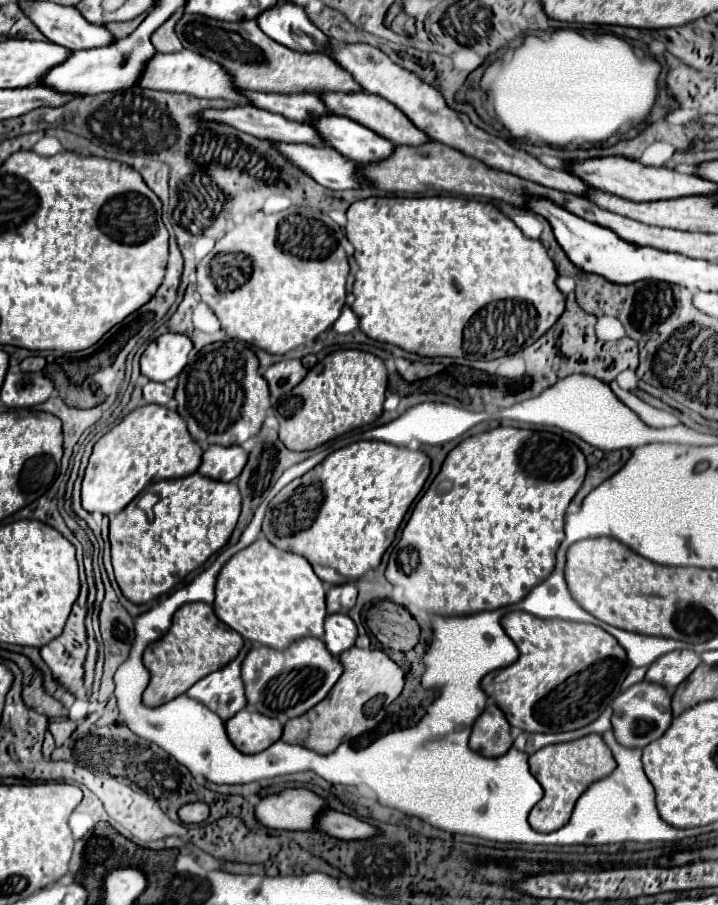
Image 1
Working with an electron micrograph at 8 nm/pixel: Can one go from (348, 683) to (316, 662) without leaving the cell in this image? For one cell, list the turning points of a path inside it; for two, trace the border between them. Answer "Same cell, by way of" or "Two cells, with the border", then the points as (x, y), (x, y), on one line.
Two cells, with the border (299, 716), (314, 708), (314, 705), (317, 705), (329, 696), (329, 692), (337, 684), (343, 671), (342, 664), (338, 658)

